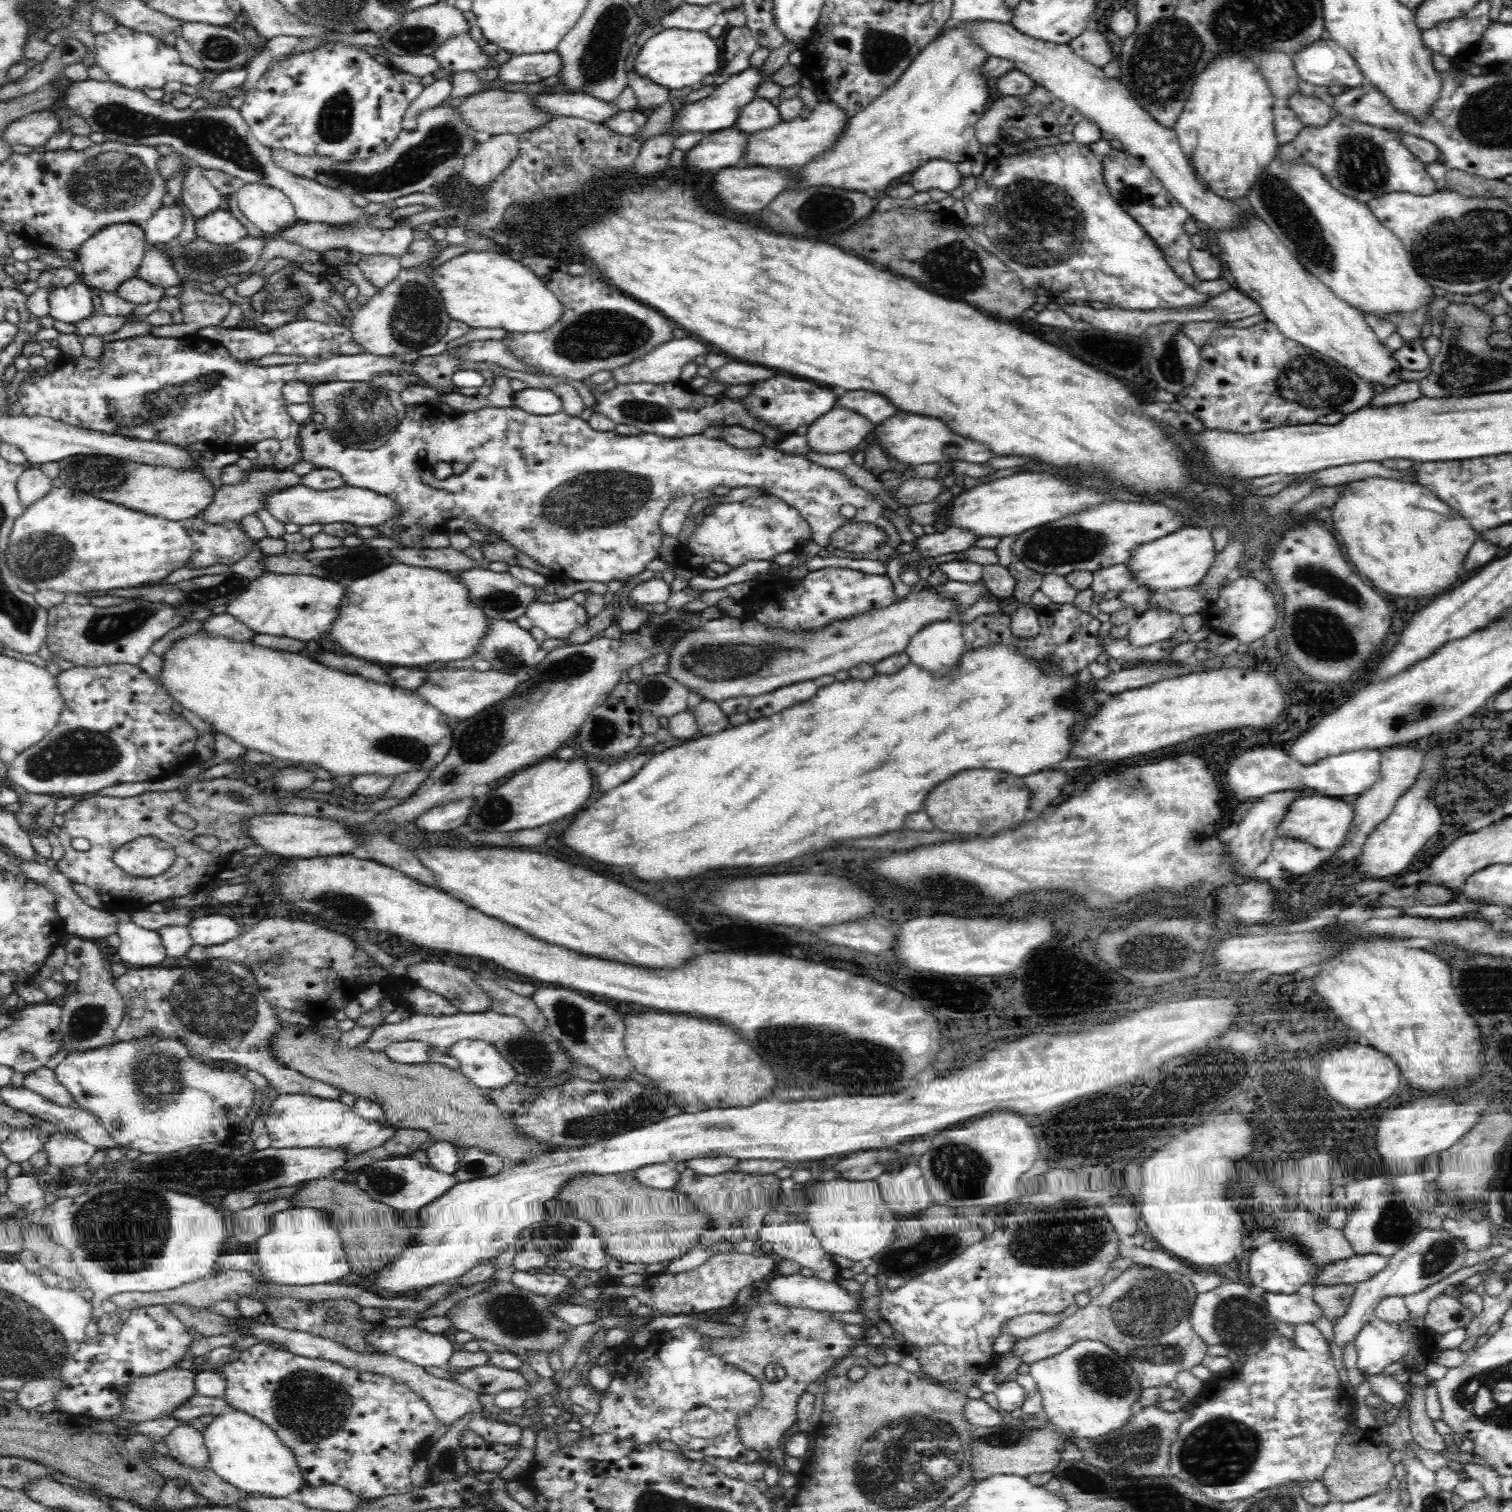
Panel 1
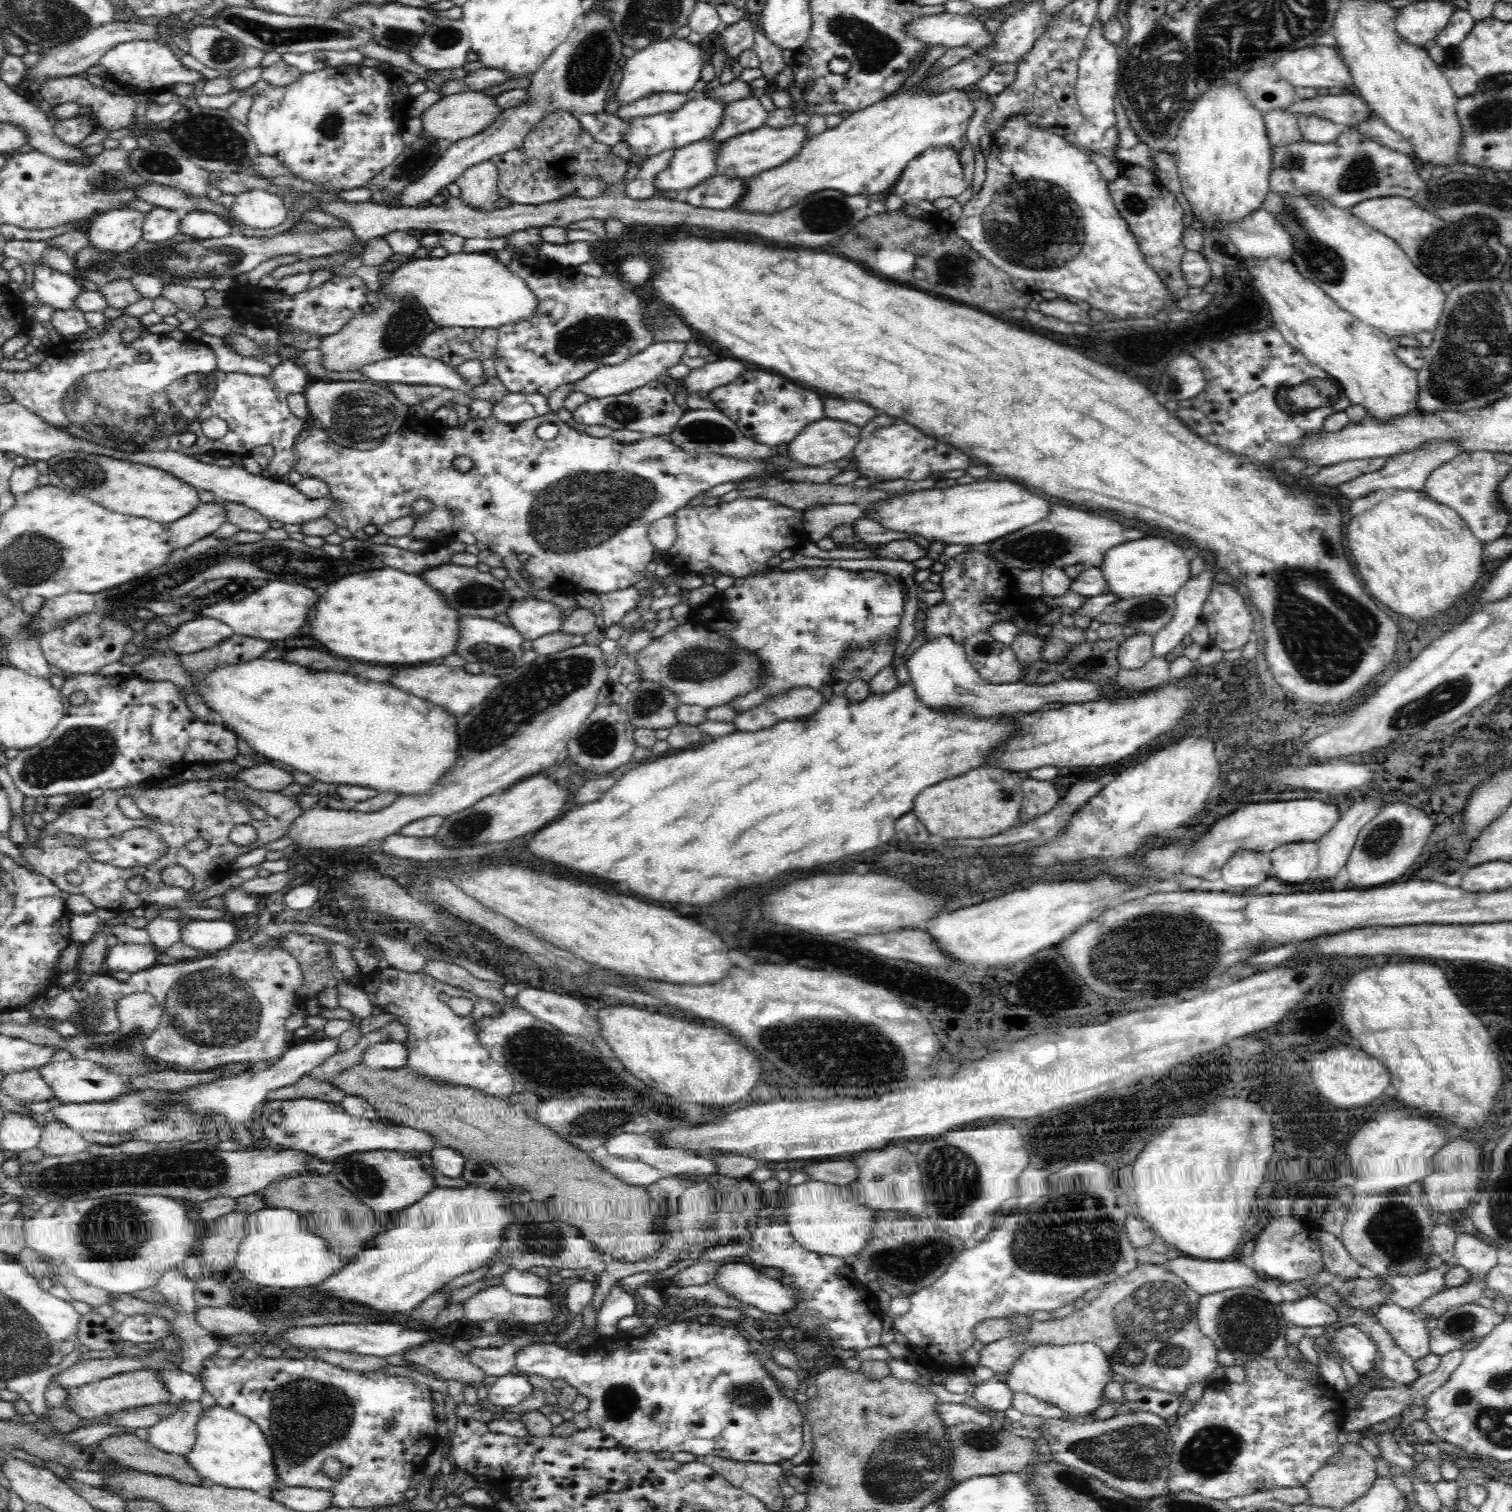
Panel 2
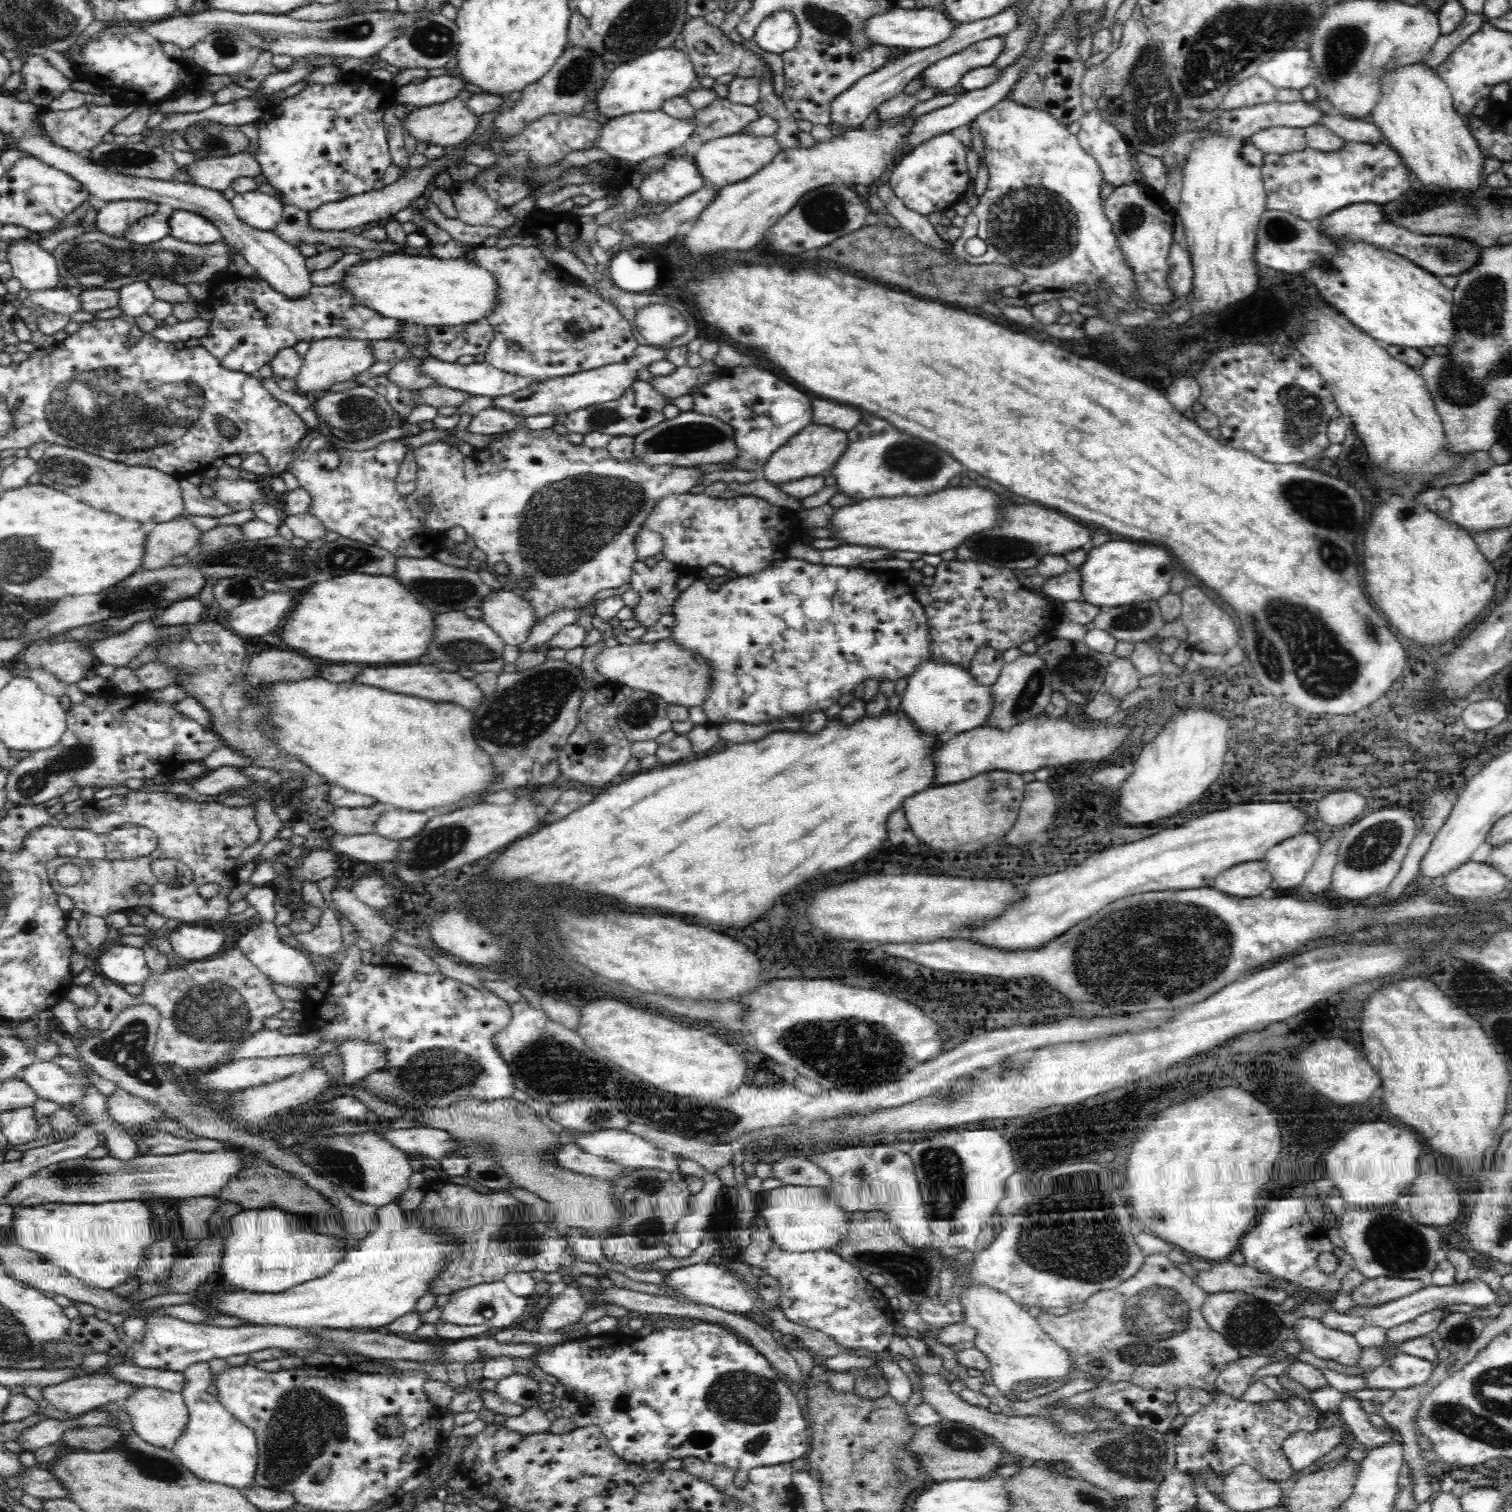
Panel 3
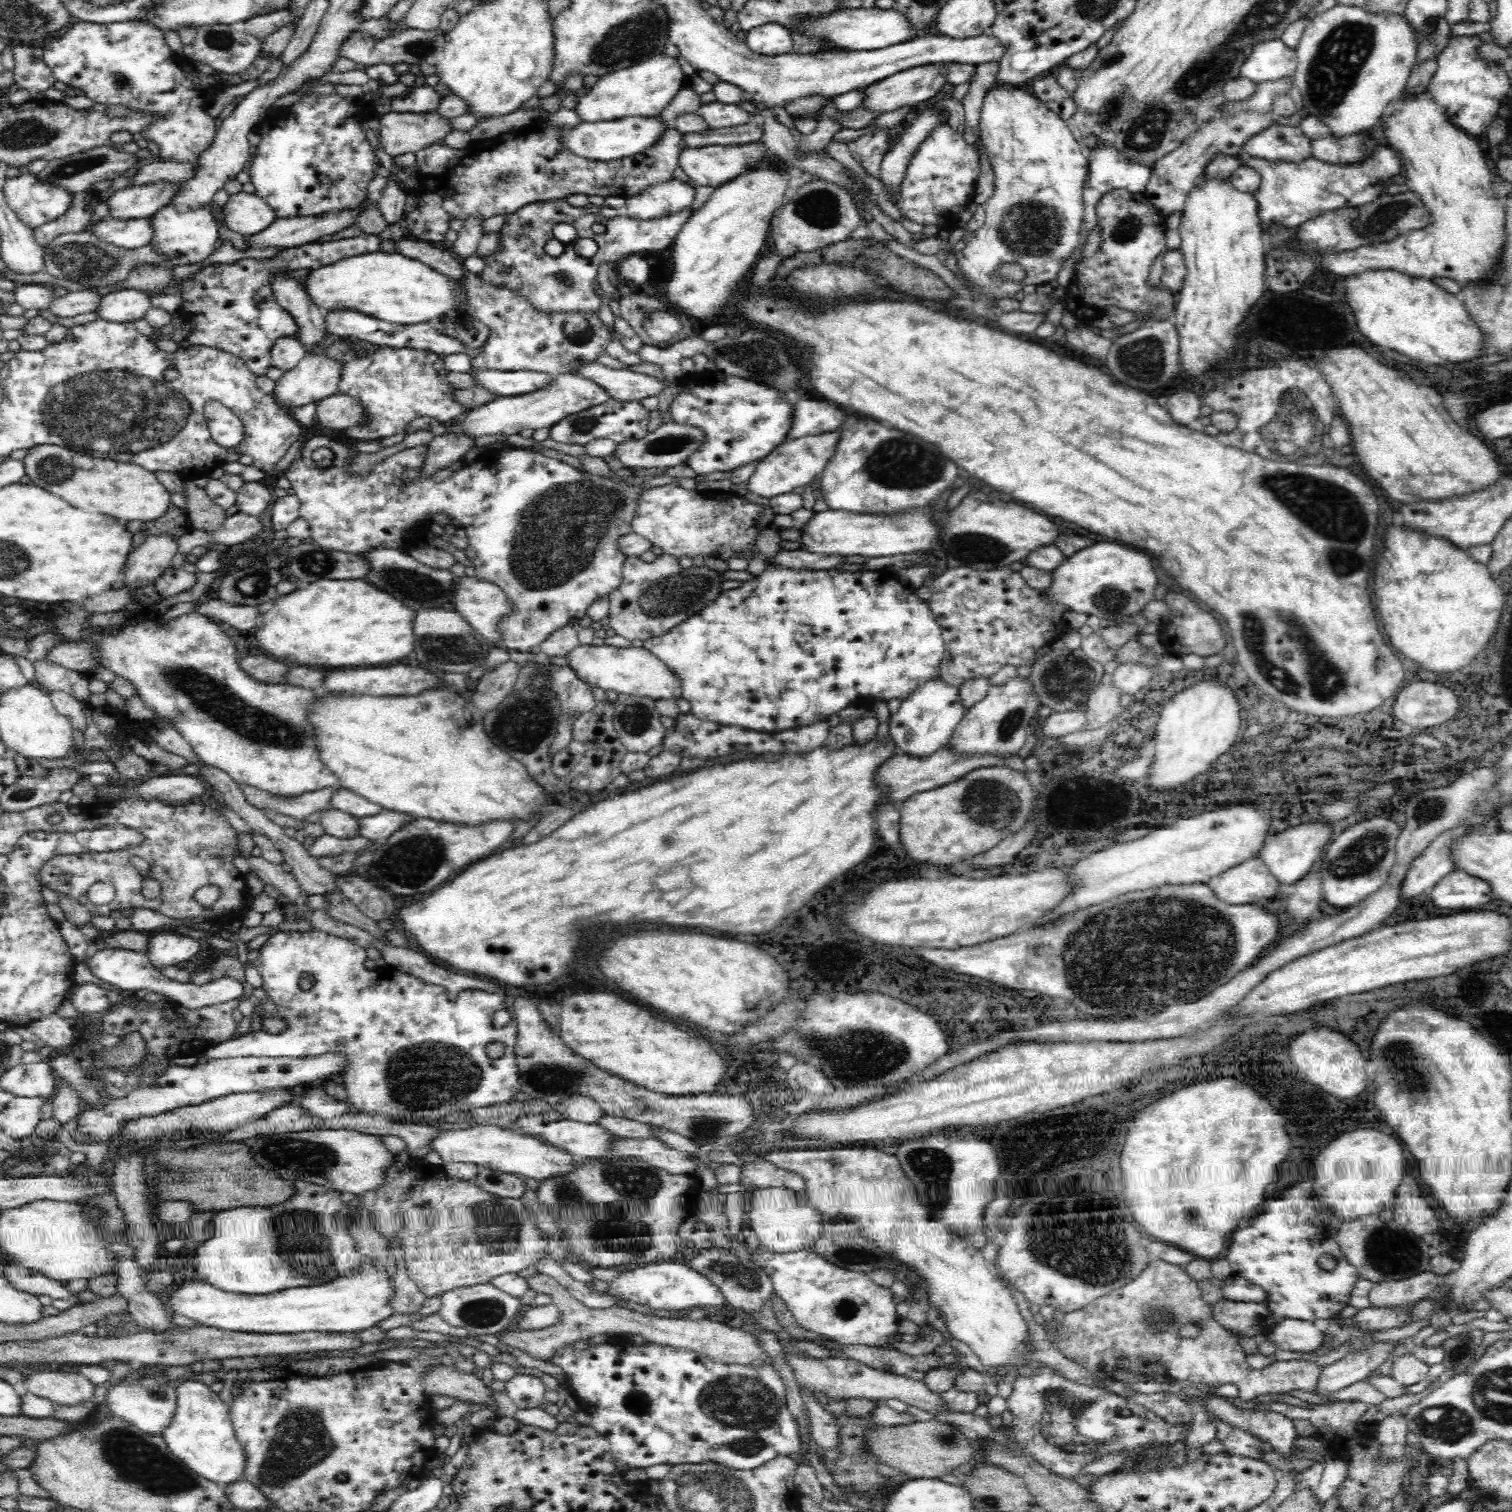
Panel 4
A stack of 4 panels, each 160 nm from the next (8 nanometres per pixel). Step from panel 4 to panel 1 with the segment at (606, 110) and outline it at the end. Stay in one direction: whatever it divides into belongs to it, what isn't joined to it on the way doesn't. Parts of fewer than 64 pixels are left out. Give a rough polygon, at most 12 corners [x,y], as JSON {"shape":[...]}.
{"shape":[[665,29],[640,48],[633,70],[670,90],[721,69],[704,31]]}

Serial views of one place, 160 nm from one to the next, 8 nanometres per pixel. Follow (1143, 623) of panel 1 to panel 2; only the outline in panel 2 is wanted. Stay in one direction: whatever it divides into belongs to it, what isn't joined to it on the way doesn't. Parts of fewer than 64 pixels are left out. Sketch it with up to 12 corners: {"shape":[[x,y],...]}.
{"shape":[[1153,636],[1122,639],[1120,670],[1140,670],[1153,658]]}

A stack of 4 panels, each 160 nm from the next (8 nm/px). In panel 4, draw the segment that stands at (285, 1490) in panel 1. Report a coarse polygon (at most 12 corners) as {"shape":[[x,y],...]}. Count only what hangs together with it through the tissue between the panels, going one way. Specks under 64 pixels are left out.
{"shape":[[189,1376],[162,1430],[167,1447],[221,1487],[246,1457],[229,1403]]}

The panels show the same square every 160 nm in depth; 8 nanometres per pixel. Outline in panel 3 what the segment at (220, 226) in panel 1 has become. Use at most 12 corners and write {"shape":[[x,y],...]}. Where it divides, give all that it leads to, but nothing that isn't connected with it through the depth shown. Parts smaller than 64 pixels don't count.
{"shape":[[187,211],[169,216],[176,241],[208,246],[222,240],[207,219]]}

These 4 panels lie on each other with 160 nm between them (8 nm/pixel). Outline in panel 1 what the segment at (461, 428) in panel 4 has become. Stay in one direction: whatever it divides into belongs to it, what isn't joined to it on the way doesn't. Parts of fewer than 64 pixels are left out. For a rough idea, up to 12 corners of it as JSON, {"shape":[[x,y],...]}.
{"shape":[[690,335],[610,370],[616,385],[678,382],[708,346]]}

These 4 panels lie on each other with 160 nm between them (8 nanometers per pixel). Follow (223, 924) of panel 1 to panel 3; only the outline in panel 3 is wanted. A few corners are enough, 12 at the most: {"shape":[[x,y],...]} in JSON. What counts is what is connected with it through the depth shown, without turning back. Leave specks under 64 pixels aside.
{"shape":[[196,924],[167,932],[171,954],[195,961],[220,952],[224,934]]}

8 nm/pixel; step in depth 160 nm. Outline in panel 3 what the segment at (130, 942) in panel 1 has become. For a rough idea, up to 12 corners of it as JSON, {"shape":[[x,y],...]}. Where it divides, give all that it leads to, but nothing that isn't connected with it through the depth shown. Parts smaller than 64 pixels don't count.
{"shape":[[114,944],[100,972],[117,985],[144,985],[150,969],[143,949]]}

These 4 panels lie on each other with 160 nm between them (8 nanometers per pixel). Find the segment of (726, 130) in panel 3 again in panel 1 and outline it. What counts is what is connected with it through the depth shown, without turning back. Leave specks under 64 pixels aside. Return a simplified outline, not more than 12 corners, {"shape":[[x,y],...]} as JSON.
{"shape":[[752,99],[738,114],[736,129],[748,135],[780,122],[769,100]]}

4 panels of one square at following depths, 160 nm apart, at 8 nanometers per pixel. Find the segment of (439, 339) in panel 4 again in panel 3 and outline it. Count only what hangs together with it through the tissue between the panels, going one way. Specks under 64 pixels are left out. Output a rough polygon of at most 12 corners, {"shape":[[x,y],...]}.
{"shape":[[256,274],[211,284],[200,342],[257,374],[278,350],[327,338],[427,349],[338,283],[306,298]]}

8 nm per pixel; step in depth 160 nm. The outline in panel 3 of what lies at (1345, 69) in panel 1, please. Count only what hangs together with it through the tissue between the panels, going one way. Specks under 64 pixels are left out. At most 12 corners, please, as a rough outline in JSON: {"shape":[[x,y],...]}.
{"shape":[[1288,48],[1256,70],[1272,86],[1301,90],[1316,75],[1308,50]]}

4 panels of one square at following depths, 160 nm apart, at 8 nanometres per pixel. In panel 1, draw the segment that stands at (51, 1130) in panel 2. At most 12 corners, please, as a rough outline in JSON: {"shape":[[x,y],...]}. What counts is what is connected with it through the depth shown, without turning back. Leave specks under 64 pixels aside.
{"shape":[[50,1134],[42,1150],[58,1169],[84,1165],[97,1152],[75,1134]]}

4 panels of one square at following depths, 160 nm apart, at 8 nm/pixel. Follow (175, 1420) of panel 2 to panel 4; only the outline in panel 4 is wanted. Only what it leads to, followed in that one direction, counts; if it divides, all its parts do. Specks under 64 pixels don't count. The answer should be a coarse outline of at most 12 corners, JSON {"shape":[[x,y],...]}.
{"shape":[[121,1378],[107,1392],[112,1415],[162,1432],[176,1391],[162,1379]]}

